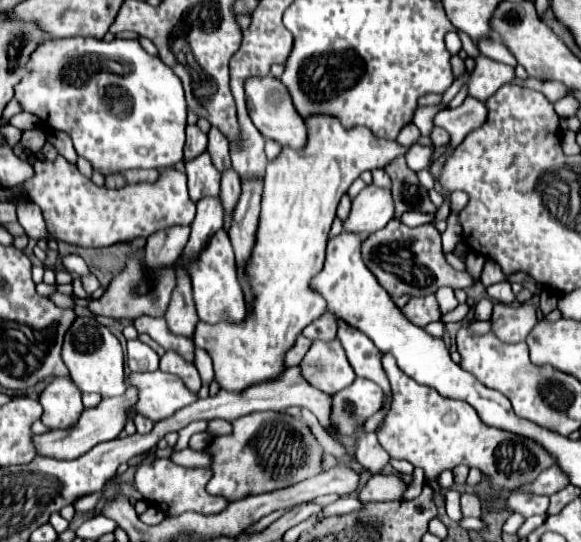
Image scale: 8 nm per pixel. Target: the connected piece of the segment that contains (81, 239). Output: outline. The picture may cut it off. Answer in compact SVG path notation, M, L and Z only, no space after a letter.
M57 156L53 162L35 158L33 178L23 182L25 198L43 210L47 228L55 240L83 248L103 248L151 234L171 226L191 226L195 204L187 192L187 176L175 168L159 170L155 184L125 184L119 190L93 184L75 164Z

